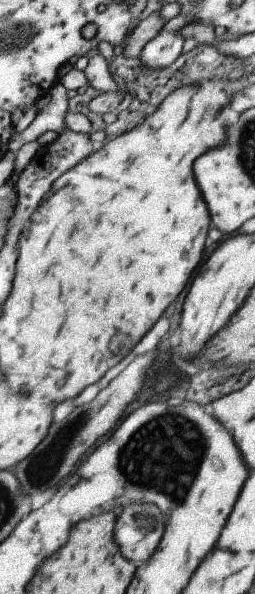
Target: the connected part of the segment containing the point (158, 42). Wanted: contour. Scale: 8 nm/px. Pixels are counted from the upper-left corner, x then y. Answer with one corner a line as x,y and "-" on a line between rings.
178,31
158,32
142,49
138,57
148,69
162,69
171,64
181,52
183,37

